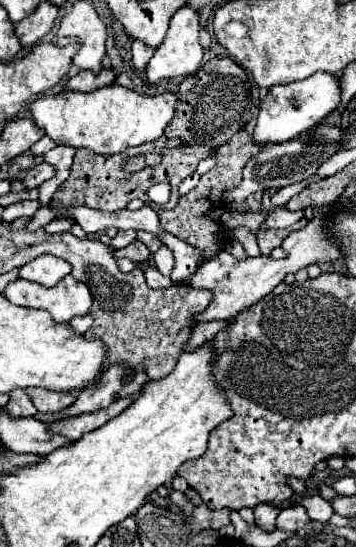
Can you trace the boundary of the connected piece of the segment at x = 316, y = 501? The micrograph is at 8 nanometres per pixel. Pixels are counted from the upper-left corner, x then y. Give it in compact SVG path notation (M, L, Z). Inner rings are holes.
M319 494L303 497L300 504L308 510L308 516L313 521L326 523L334 513L330 503Z

